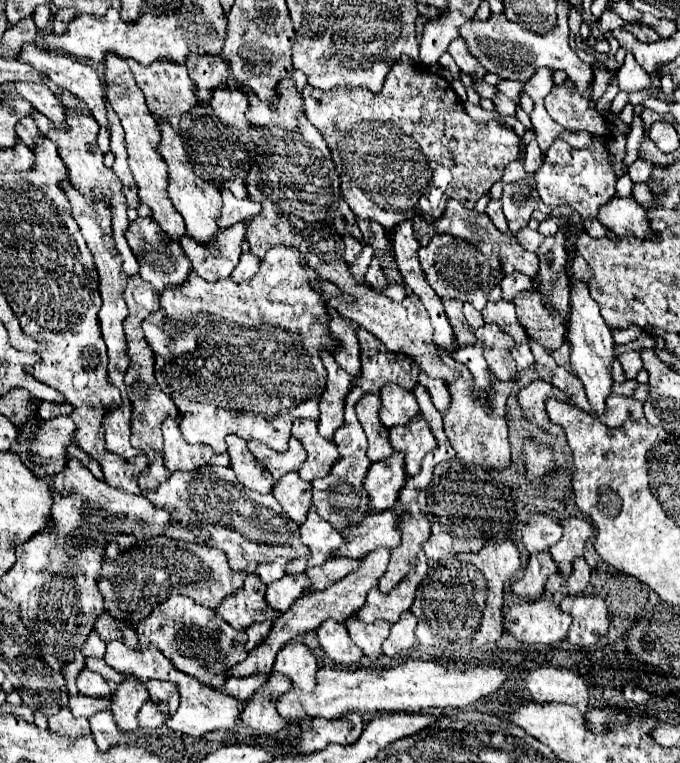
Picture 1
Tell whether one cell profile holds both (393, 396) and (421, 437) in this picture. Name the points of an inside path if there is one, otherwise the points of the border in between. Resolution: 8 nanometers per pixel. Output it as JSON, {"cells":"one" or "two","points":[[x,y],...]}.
{"cells":"two","points":[[389,429],[396,427],[397,425],[409,424],[412,420],[415,420],[420,414]]}

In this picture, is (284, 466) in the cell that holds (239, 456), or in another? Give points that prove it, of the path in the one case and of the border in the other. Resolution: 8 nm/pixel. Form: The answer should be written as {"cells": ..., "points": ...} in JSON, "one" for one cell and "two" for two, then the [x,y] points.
{"cells":"two","points":[[247,441],[249,452],[270,472],[275,481]]}

